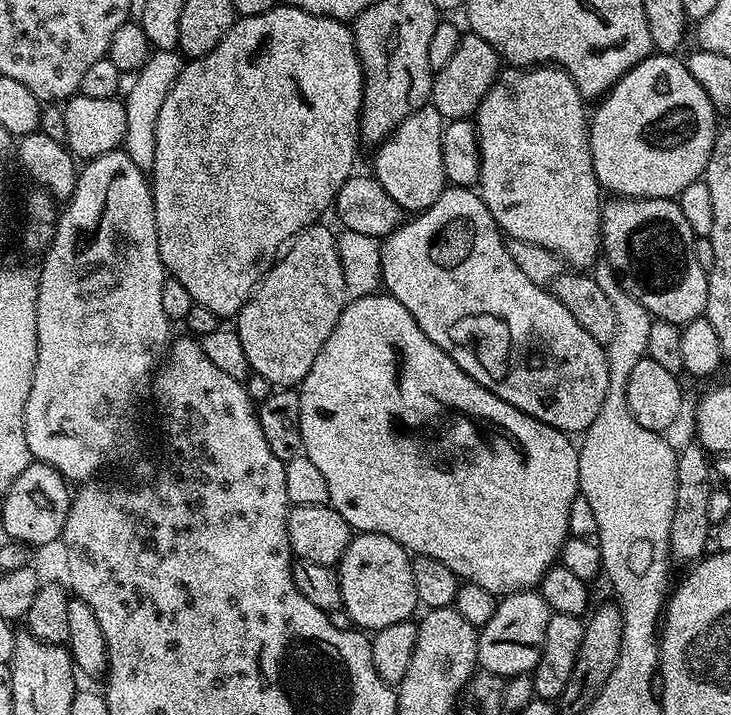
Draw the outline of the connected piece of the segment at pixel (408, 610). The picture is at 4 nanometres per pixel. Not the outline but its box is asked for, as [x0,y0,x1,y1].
[338,532,418,630]

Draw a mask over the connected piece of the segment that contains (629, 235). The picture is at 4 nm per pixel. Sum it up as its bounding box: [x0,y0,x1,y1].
[600,198,708,325]

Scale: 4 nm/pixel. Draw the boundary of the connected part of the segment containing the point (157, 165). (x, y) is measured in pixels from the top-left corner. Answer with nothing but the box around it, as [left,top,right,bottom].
[150,2,364,318]

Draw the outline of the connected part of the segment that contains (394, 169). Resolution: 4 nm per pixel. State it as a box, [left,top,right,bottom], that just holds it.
[375,102,446,213]

